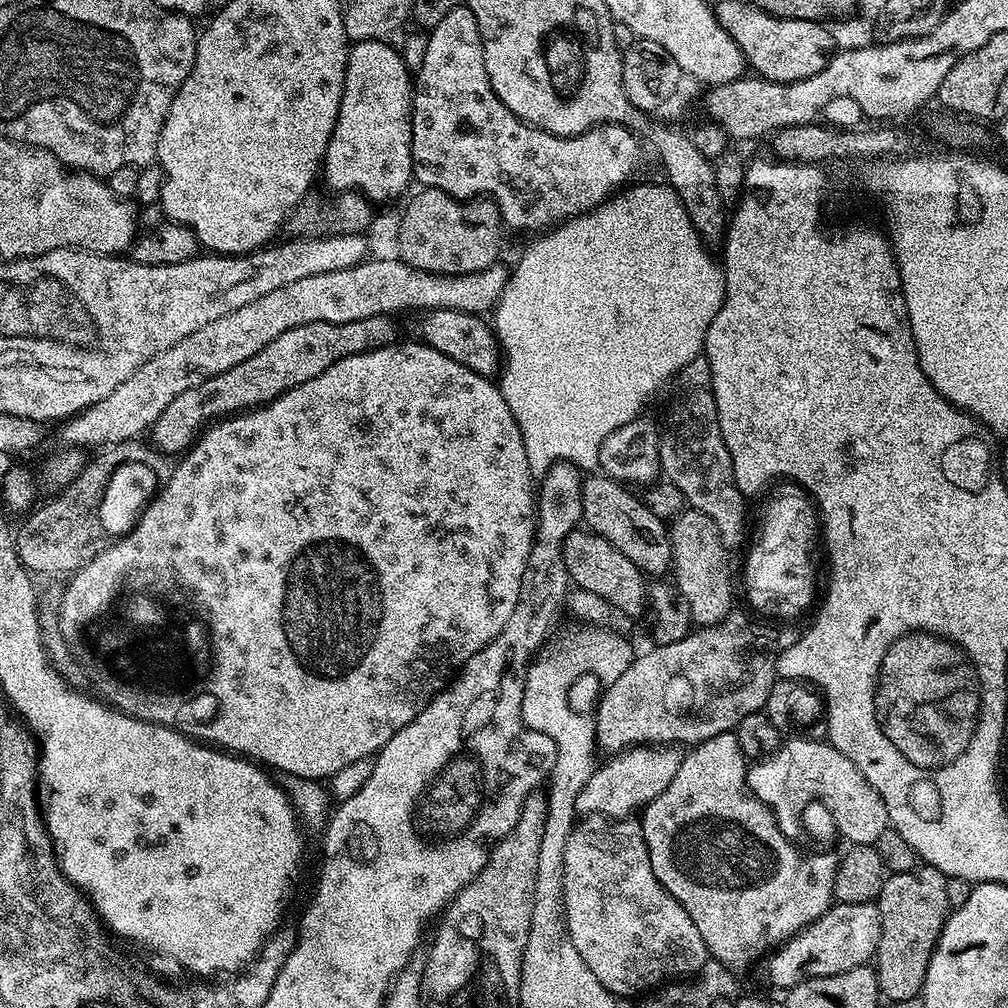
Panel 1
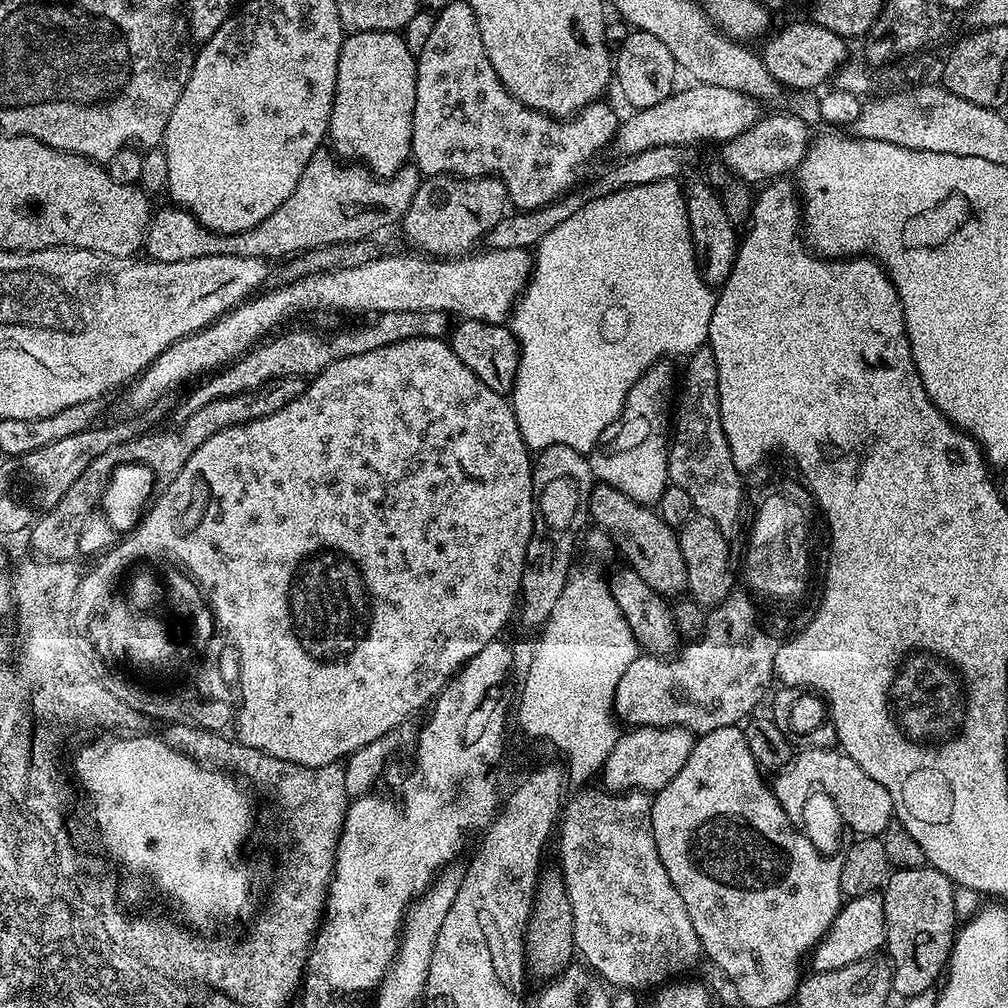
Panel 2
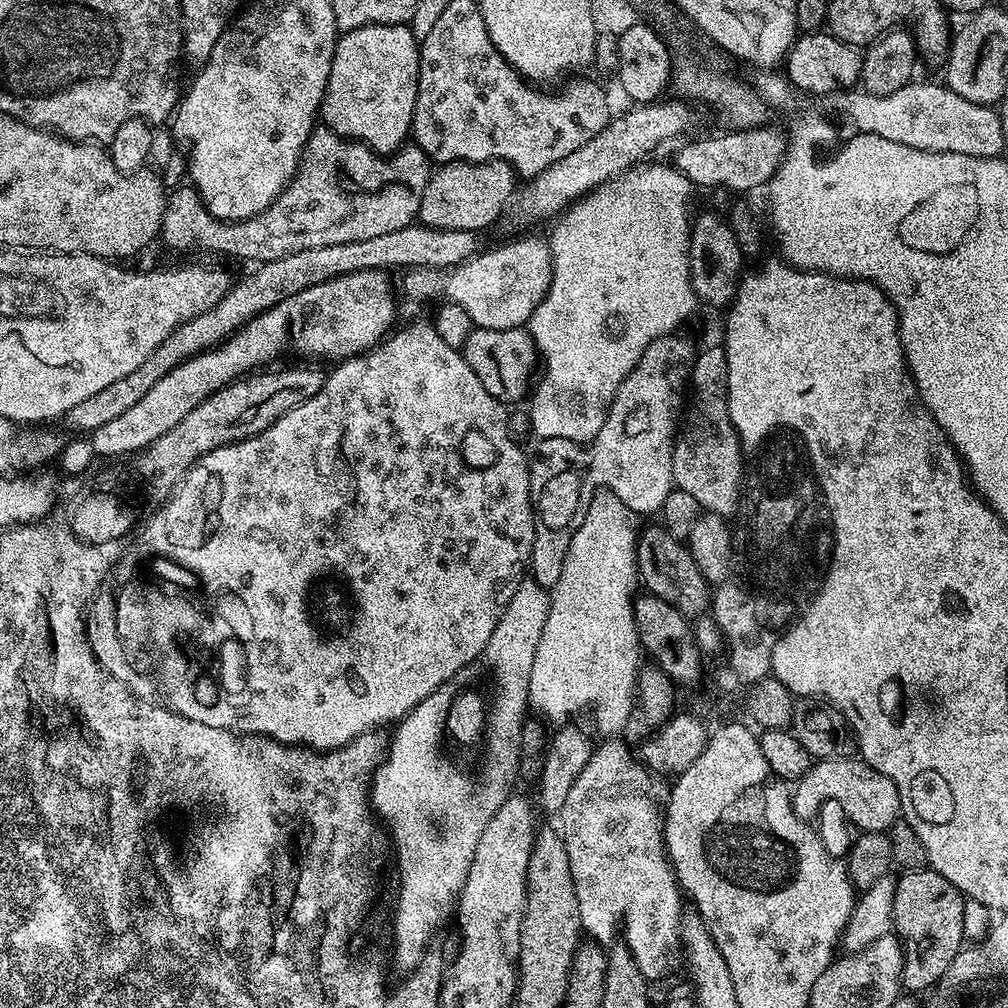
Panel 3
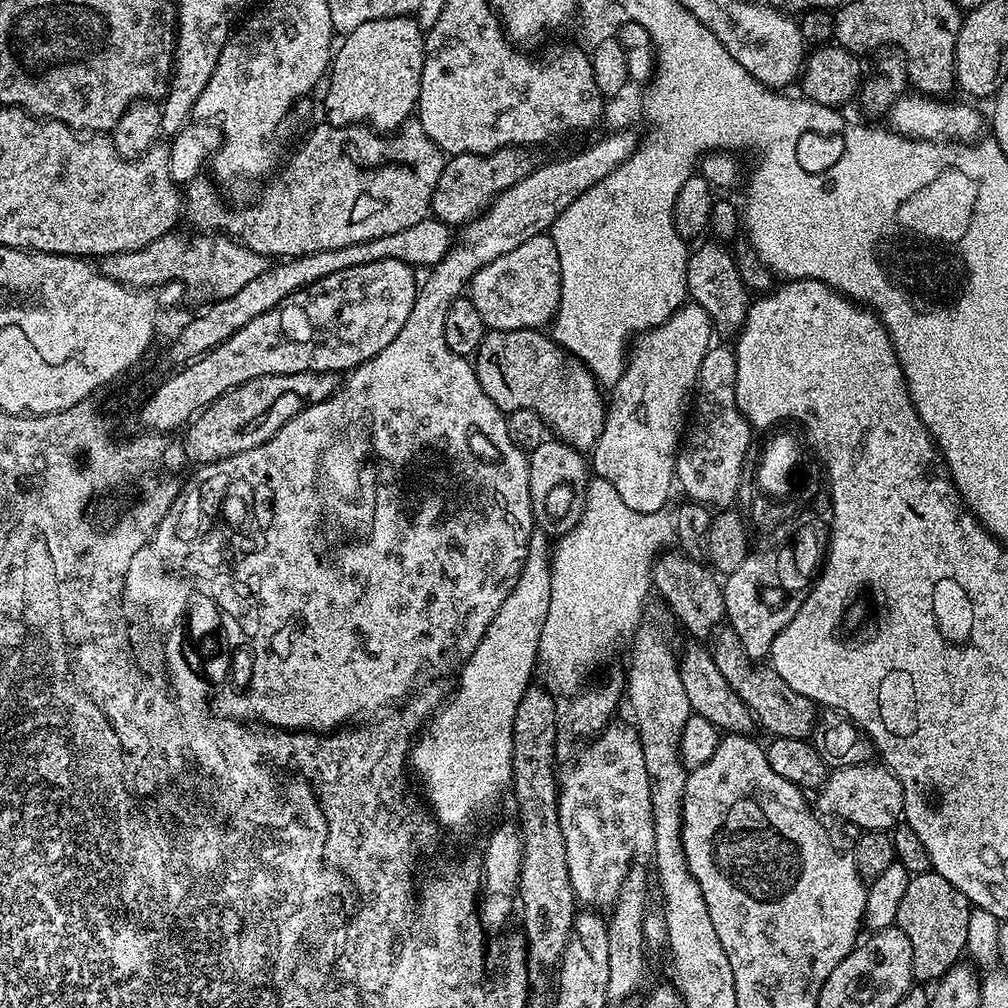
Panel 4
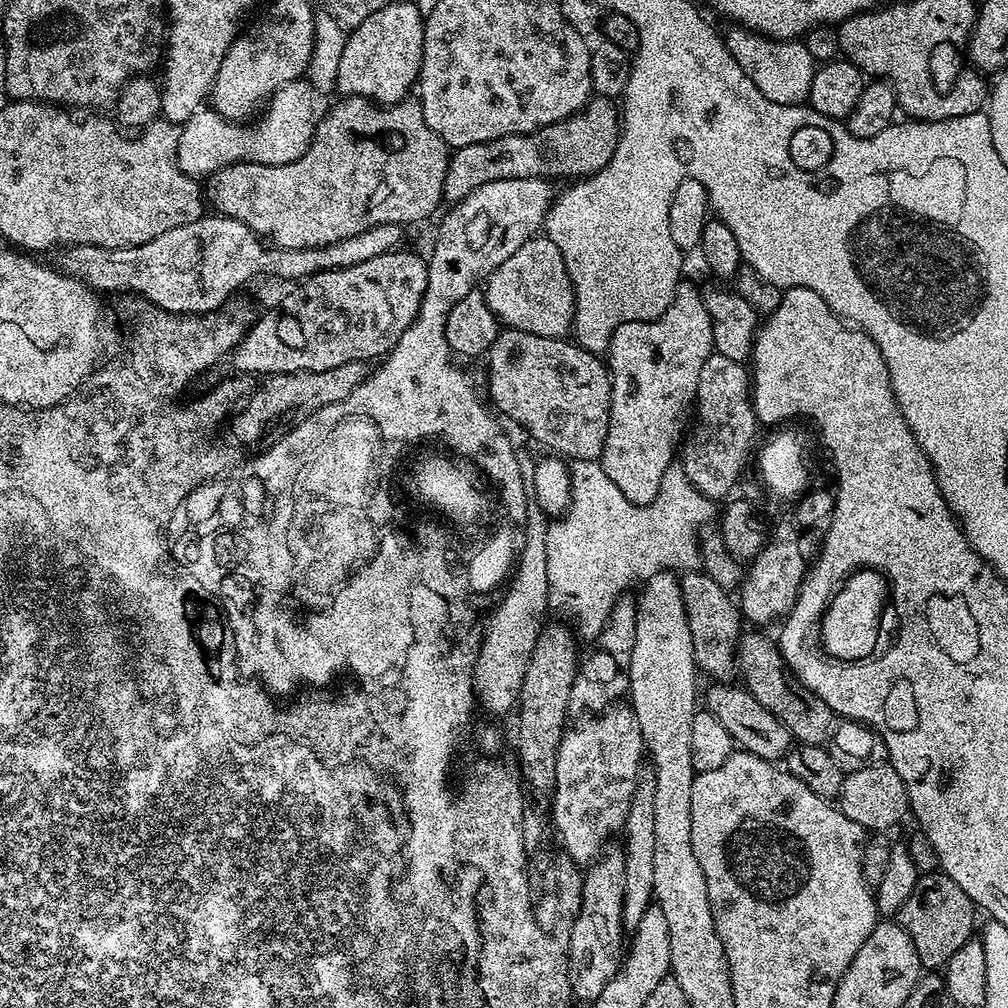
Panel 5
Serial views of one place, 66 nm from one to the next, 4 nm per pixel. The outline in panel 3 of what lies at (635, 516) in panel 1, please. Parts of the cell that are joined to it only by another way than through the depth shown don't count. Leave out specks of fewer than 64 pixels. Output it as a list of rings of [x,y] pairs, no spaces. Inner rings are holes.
[[[648,528],[639,533],[636,541],[636,570],[639,583],[649,593],[664,599],[683,616],[695,618],[709,611],[713,589],[708,579],[698,570],[694,558],[688,552],[687,543],[680,541],[679,544],[666,529]]]

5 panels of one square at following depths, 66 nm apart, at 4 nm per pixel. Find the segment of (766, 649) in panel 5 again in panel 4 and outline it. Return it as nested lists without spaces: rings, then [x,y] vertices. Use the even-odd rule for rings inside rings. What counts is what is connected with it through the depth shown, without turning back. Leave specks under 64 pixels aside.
[[[721,622],[713,629],[706,647],[709,654],[714,658],[714,666],[722,670],[726,682],[746,702],[746,706],[752,711],[755,723],[772,731],[773,737],[794,738],[795,740],[808,740],[811,737],[812,727],[816,724],[817,705],[810,698],[790,690],[782,678],[767,663],[756,662],[750,666],[750,661],[740,651],[740,639],[738,634],[727,622]]]

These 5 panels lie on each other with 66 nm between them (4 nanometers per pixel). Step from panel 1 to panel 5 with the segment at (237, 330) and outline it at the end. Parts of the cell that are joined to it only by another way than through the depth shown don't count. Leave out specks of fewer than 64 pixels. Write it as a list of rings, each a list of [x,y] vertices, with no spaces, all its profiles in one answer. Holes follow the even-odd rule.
[[[537,234],[522,246],[518,246],[518,250],[514,250],[514,254],[510,254],[510,258],[506,258],[502,266],[498,266],[498,270],[491,272],[482,291],[490,310],[501,325],[516,328],[520,332],[533,332],[539,336],[557,338],[567,337],[573,331],[576,295],[572,292],[572,279],[568,277],[562,250],[558,250],[558,246],[554,246],[554,242],[550,242],[547,235]]]

